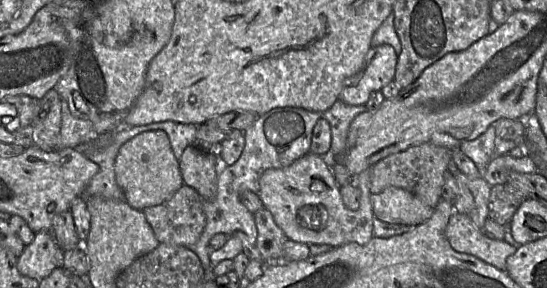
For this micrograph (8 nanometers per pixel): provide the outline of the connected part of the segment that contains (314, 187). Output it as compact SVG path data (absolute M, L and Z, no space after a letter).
M308 153L287 167L267 169L261 174L259 185L258 195L264 207L271 212L278 227L290 240L307 245L326 244L335 248L351 242L365 244L373 237L374 213L370 200L372 194L370 169L362 171L355 177L355 185L360 191L360 206L355 211L348 209L342 201L340 186L332 173L329 157Z

